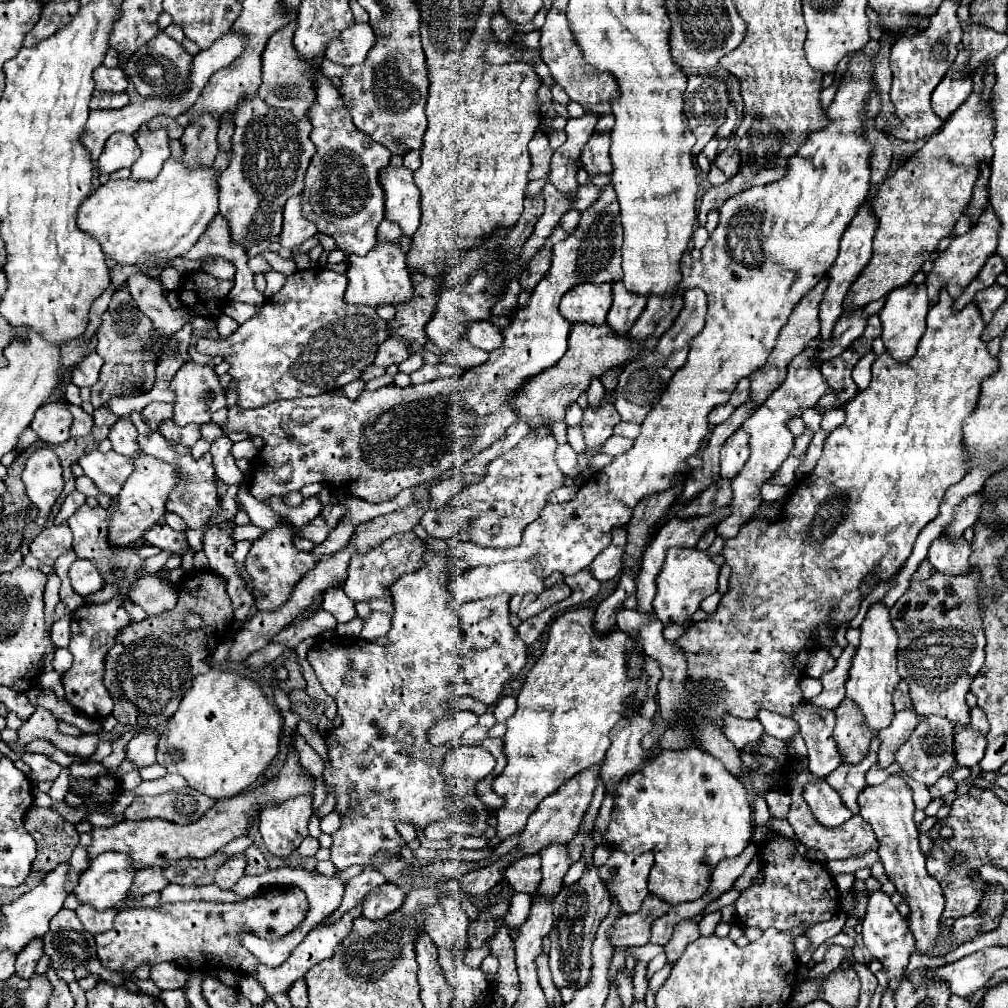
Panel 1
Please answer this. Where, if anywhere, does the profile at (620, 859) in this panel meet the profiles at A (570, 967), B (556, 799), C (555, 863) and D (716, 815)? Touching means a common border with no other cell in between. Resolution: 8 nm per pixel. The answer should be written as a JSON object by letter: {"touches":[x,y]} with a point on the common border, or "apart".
{"A":{"touches":[601,878]},"B":"apart","C":"apart","D":{"touches":[640,853]}}

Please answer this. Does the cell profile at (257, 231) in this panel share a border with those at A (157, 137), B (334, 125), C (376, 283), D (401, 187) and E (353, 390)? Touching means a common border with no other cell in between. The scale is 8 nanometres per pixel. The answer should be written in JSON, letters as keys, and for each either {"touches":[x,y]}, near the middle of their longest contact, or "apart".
{"A":"apart","B":{"touches":[313,155]},"C":"apart","D":"apart","E":"apart"}

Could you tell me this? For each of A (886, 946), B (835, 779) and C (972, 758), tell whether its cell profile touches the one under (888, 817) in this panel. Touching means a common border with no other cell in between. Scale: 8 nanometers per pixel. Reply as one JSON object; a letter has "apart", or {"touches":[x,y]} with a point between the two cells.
{"A":{"touches":[911,932]},"B":{"touches":[857,797]},"C":"apart"}

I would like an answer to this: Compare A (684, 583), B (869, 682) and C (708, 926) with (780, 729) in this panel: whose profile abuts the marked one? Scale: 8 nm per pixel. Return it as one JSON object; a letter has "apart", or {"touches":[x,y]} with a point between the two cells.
{"A":"apart","B":"apart","C":"apart"}

